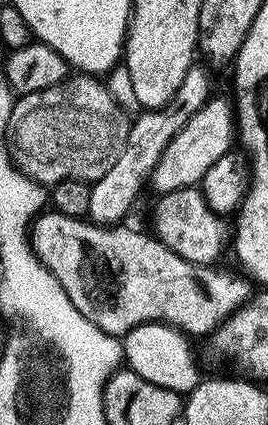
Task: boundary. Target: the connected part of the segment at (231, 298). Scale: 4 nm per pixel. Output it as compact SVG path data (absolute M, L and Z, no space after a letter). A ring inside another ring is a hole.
M46 209L33 220L28 232L34 254L53 273L56 281L60 281L72 305L76 305L76 309L104 333L123 337L141 323L167 323L189 336L204 337L250 300L252 283L245 274L237 270L221 271L218 265L194 264L178 256L153 234L145 235L126 226L99 225L86 217L73 219L59 211Z

